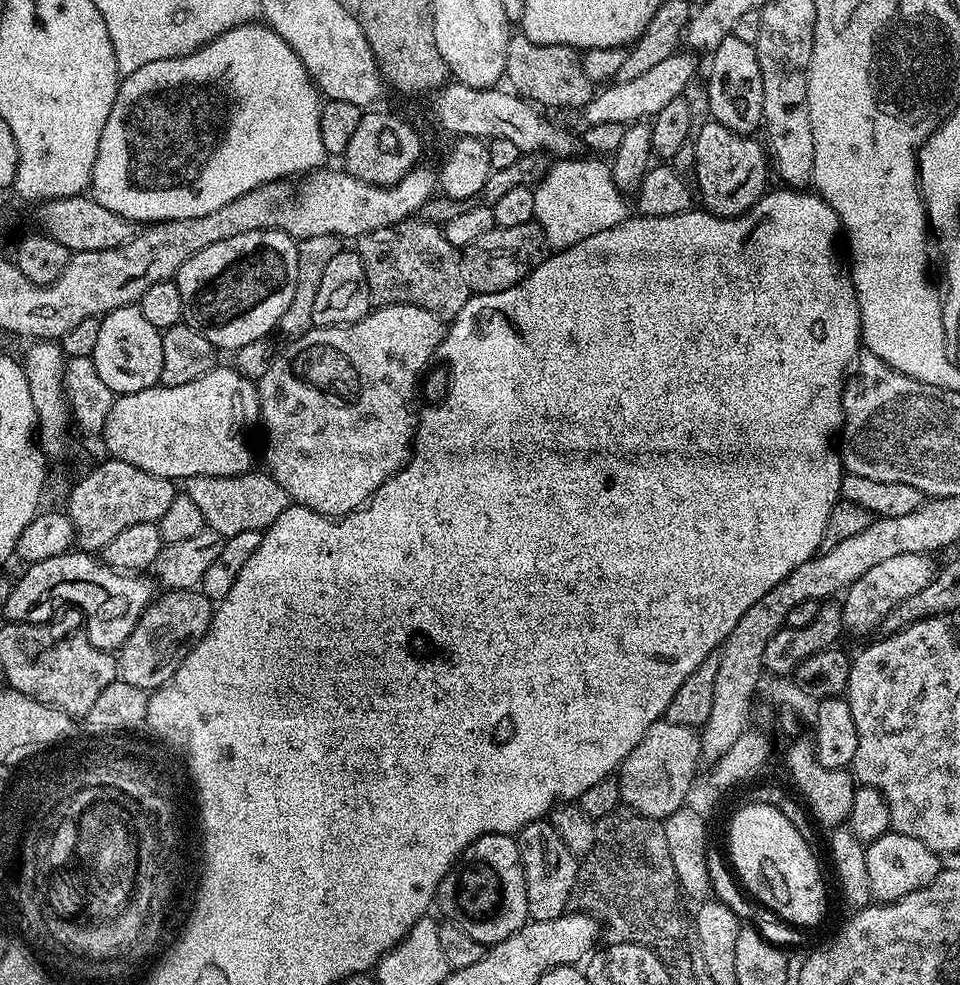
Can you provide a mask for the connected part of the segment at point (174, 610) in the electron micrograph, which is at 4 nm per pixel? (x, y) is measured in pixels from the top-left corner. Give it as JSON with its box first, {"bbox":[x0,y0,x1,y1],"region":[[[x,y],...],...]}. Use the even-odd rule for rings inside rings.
{"bbox":[115,590,213,690],"region":[[[168,590],[165,596],[157,595],[138,618],[130,638],[115,653],[116,675],[145,690],[163,688],[175,674],[180,661],[188,657],[188,651],[208,633],[212,624],[213,601],[200,590],[178,592]]]}

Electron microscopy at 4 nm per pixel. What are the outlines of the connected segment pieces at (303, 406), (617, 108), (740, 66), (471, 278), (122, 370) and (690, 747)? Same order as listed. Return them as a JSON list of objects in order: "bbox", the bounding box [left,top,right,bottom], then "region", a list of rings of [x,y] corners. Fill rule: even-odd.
[{"bbox":[258,304,446,518],"region":[[[385,304],[369,311],[367,316],[353,324],[345,324],[338,328],[314,326],[306,334],[302,334],[297,340],[286,345],[278,354],[278,358],[274,358],[274,362],[270,362],[270,370],[266,370],[266,374],[262,374],[262,378],[258,382],[259,423],[262,428],[264,424],[264,460],[268,463],[266,465],[268,475],[276,479],[278,486],[282,486],[282,490],[286,490],[289,501],[293,505],[309,508],[323,516],[333,518],[347,516],[349,512],[354,512],[361,507],[376,489],[383,486],[394,473],[407,464],[416,443],[416,425],[418,423],[416,383],[419,382],[424,367],[431,362],[432,355],[434,357],[437,355],[446,331],[446,328],[438,328],[438,322],[434,322],[435,316],[430,310],[422,310],[418,306],[410,306],[410,310],[408,310],[408,304],[406,304],[406,310],[402,310],[402,304]]]},{"bbox":[583,50,696,126],"region":[[[684,50],[677,51],[675,56],[658,62],[658,66],[650,66],[650,70],[646,70],[646,74],[642,74],[638,78],[630,78],[630,82],[621,84],[612,82],[601,87],[593,95],[590,103],[584,105],[583,123],[590,125],[598,122],[618,122],[627,126],[635,121],[656,116],[658,110],[662,110],[662,106],[667,106],[669,102],[674,102],[674,98],[687,93],[688,83],[691,82],[692,75],[696,72],[696,60],[687,54],[692,55]]]},{"bbox":[708,35,762,134],"region":[[[727,35],[711,53],[712,69],[708,72],[708,108],[711,119],[717,120],[731,132],[752,134],[761,127],[762,70],[758,70],[758,54],[755,44],[742,42],[742,38]]]},{"bbox":[460,222,546,293],"region":[[[535,222],[499,228],[494,226],[482,238],[470,242],[460,252],[469,293],[501,292],[520,284],[546,259],[544,231]]]},{"bbox":[91,307,162,394],"region":[[[139,307],[115,308],[100,320],[98,343],[92,351],[91,360],[102,382],[114,394],[141,392],[160,384],[162,374],[162,332],[150,326]]]},{"bbox":[618,718,702,821],"region":[[[666,718],[655,720],[642,734],[642,742],[630,750],[618,769],[620,799],[635,812],[663,821],[674,810],[685,807],[688,791],[696,780],[696,767],[702,764],[700,733],[695,728],[678,726]]]}]

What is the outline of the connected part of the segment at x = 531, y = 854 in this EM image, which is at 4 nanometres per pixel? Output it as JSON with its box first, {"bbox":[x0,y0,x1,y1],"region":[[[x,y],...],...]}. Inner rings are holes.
{"bbox":[518,819,577,920],"region":[[[551,819],[535,820],[521,828],[518,833],[520,861],[526,878],[526,898],[528,915],[532,920],[553,920],[569,911],[570,901],[574,896],[577,857],[569,851],[566,842],[558,838]],[[569,904],[569,908],[568,908]]]}

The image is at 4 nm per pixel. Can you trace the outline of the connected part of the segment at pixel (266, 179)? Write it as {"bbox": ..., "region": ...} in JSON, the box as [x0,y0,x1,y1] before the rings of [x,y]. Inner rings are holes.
{"bbox":[90,23,326,222],"region":[[[263,23],[239,24],[238,27],[226,30],[220,36],[215,36],[209,44],[203,44],[198,51],[191,52],[188,56],[170,58],[162,62],[150,62],[150,66],[142,66],[142,70],[134,70],[134,74],[123,77],[119,81],[114,106],[110,110],[110,118],[106,118],[106,126],[102,126],[98,154],[94,158],[90,195],[93,200],[106,206],[106,210],[112,210],[114,214],[133,222],[202,218],[206,214],[212,214],[214,210],[220,210],[226,202],[233,201],[234,198],[238,198],[258,186],[280,182],[285,178],[296,178],[305,172],[321,167],[326,160],[320,137],[321,107],[322,100],[318,95],[318,89],[312,83],[312,78],[304,69],[304,64],[298,58],[296,51],[274,29]]]}

